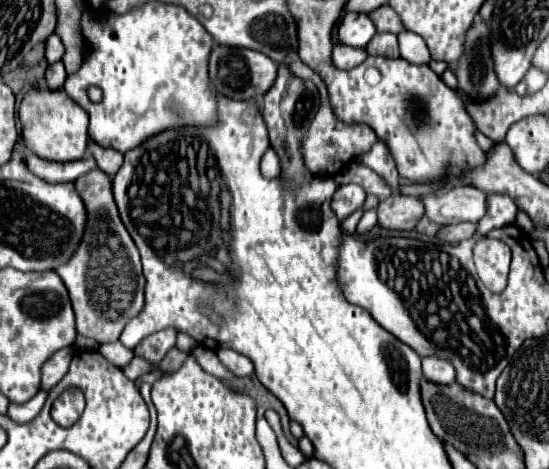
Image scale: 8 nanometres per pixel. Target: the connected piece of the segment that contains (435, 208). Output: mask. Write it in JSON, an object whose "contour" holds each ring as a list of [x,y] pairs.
{"contour":[[[459,185],[443,193],[429,193],[421,201],[429,221],[437,225],[453,225],[463,221],[477,223],[487,211],[485,197],[487,195],[475,187]]]}

